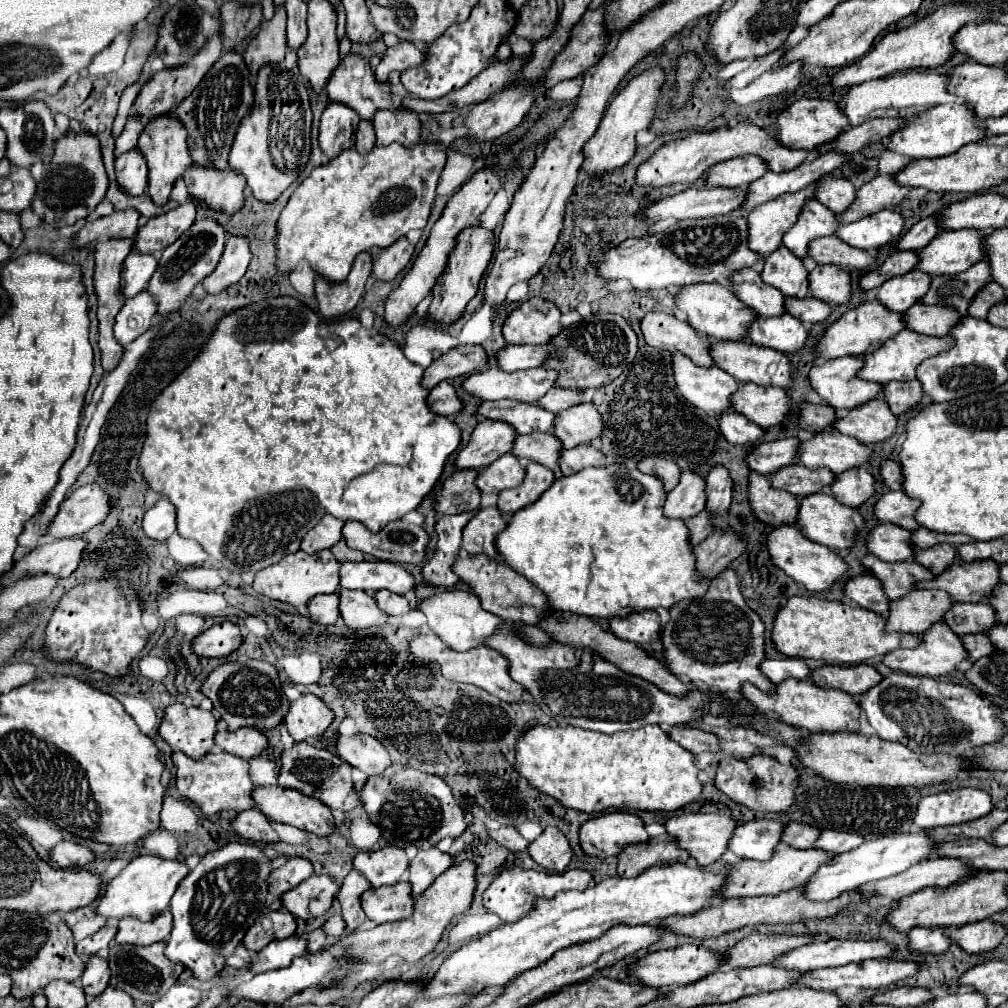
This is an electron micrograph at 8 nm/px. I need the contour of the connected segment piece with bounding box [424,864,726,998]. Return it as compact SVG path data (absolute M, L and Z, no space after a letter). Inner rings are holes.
M688 864L652 866L634 878L618 878L618 876L606 878L594 886L588 886L584 892L570 890L570 892L558 892L552 900L536 900L536 908L532 908L532 912L528 912L528 916L524 916L512 924L502 924L502 926L494 928L490 934L468 942L466 946L458 948L452 956L448 956L444 960L444 964L440 966L438 974L432 980L428 980L428 984L424 986L424 998L438 998L444 994L458 994L458 992L466 992L466 990L480 992L488 986L504 986L504 984L508 984L508 980L516 978L520 972L536 968L538 964L548 960L554 952L568 948L572 944L596 940L604 932L608 932L610 928L614 928L618 924L626 924L626 926L640 926L644 922L658 924L660 920L664 920L668 916L694 914L710 904L710 900L716 896L716 892L724 884L724 880L726 880L724 874L712 874L698 866L688 866Z

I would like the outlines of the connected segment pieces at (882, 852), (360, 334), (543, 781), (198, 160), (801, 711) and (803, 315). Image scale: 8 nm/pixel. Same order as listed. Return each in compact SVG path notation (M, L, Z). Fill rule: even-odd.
M920 830L916 834L894 834L894 836L884 836L878 840L864 840L864 844L860 844L858 848L838 854L832 860L824 862L816 870L816 876L812 876L812 880L808 880L808 884L804 884L804 888L800 888L802 896L812 902L834 900L846 890L856 890L858 886L862 886L866 882L874 882L874 880L882 880L882 878L900 874L900 872L908 870L910 866L918 864L920 860L930 858L932 846L934 846L934 840L928 838L928 834L924 830Z
M288 296L262 300L224 316L204 350L168 388L164 388L162 394L156 396L148 414L148 438L140 456L142 474L156 492L168 496L176 506L178 534L196 540L204 552L216 558L226 570L238 574L264 570L286 554L296 552L306 532L310 532L324 514L336 514L340 520L358 520L370 532L380 532L386 524L400 520L420 506L424 496L438 482L448 456L462 440L462 430L448 416L434 414L428 408L426 398L430 390L422 386L422 376L424 368L412 364L396 342L378 334L374 328L362 328L358 320L322 320L308 306Z
M658 724L616 734L580 730L574 726L534 726L518 742L514 766L534 788L554 796L562 806L582 812L604 812L608 808L676 812L696 800L702 792L694 754L676 744Z
M226 52L204 76L204 80L194 88L194 92L176 106L170 116L178 118L188 132L188 150L192 162L206 168L218 168L220 172L228 170L228 152L236 136L240 120L252 110L254 92L250 88L250 72L244 64L244 58L238 52Z
M784 680L778 684L776 694L764 694L752 684L742 686L742 696L746 696L752 706L756 706L760 712L766 712L768 716L774 716L786 724L798 726L808 732L838 732L838 730L848 730L856 732L858 730L858 718L860 718L860 704L858 700L840 690L822 690L814 686L812 682L806 680Z
M786 298L786 312L792 314L794 318L802 320L806 326L814 326L820 322L826 322L832 314L832 306L818 300L818 298L804 298L804 300L796 300L796 298Z

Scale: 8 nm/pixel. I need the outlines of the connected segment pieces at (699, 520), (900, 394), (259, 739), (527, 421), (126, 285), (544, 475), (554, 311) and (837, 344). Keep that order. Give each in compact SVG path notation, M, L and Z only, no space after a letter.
M702 510L692 520L686 520L686 526L690 528L690 540L692 540L692 544L700 544L714 530L714 526L712 526L712 514L708 510Z
M910 380L910 382L890 382L884 386L884 400L890 404L892 412L904 414L910 408L916 408L922 400L922 384L920 380Z
M240 728L236 732L218 732L216 744L224 752L230 752L244 760L258 758L268 748L268 740L266 740L264 732L260 732L258 728Z
M500 400L500 402L484 402L478 410L480 416L490 420L502 420L516 428L518 434L530 432L552 432L552 424L556 414L540 408L540 404L524 404L516 400Z
M130 252L122 268L122 294L126 298L140 294L146 288L150 276L154 274L156 266L158 266L158 260L154 256Z
M528 462L524 482L512 490L500 492L500 496L498 496L500 512L504 512L506 516L512 516L514 512L534 504L538 500L538 496L544 494L548 490L548 486L552 486L552 482L554 482L552 470L548 470L546 466L542 466L538 462Z
M530 298L504 322L504 338L510 344L548 344L560 332L560 310L544 298Z
M868 298L864 304L848 310L840 320L836 320L822 336L818 344L818 358L822 360L832 360L832 358L842 358L842 356L862 356L862 354L872 354L884 340L890 340L898 332L906 330L904 314L888 310L884 304L880 304L876 298Z

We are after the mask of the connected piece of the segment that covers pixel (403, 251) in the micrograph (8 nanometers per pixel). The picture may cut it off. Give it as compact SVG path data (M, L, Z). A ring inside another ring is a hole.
M400 238L396 244L392 244L390 248L372 248L370 250L372 254L372 262L374 262L374 268L372 268L372 276L376 280L384 280L384 282L390 282L394 280L404 268L406 264L412 260L412 254L414 254L414 246L406 240L406 238Z

